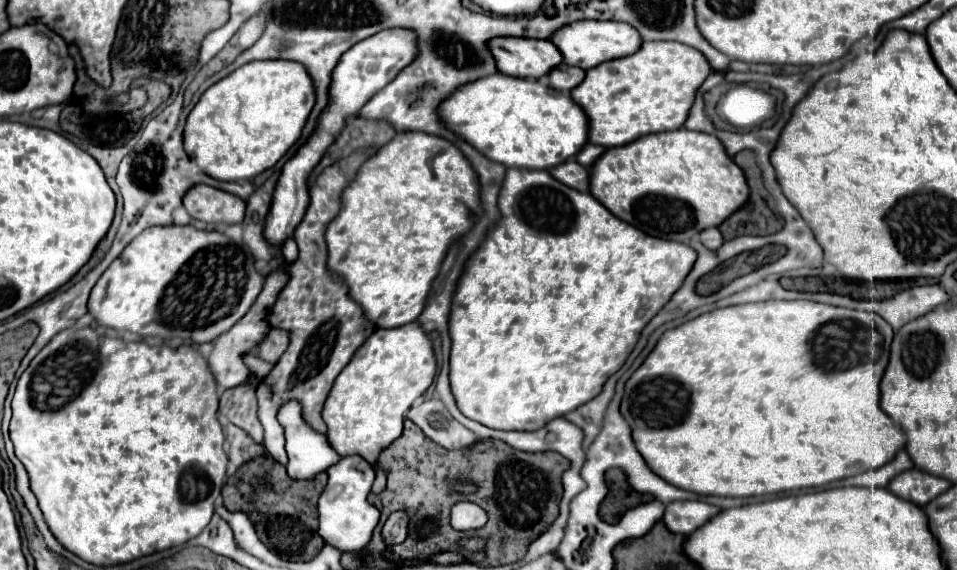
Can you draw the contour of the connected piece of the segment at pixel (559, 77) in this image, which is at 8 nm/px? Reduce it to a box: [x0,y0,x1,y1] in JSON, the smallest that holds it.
[548,62,586,92]

